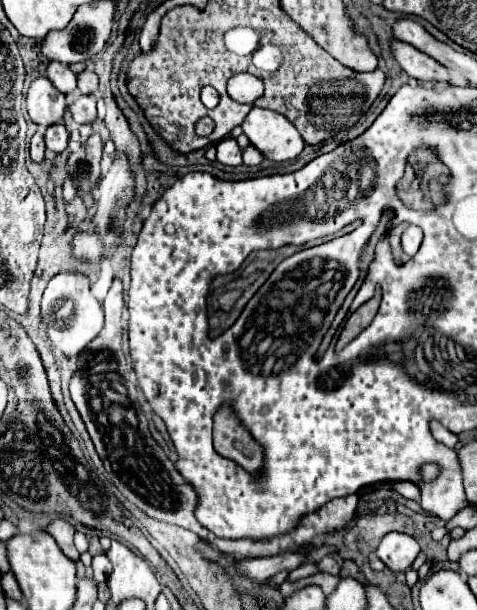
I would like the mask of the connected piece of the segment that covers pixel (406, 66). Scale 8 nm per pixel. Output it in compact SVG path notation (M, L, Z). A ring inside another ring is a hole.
M392 40L390 42L392 56L396 62L402 66L402 70L416 78L416 80L438 80L438 82L450 82L448 80L448 70L436 62L434 58L426 56L418 48L402 42L402 40Z

